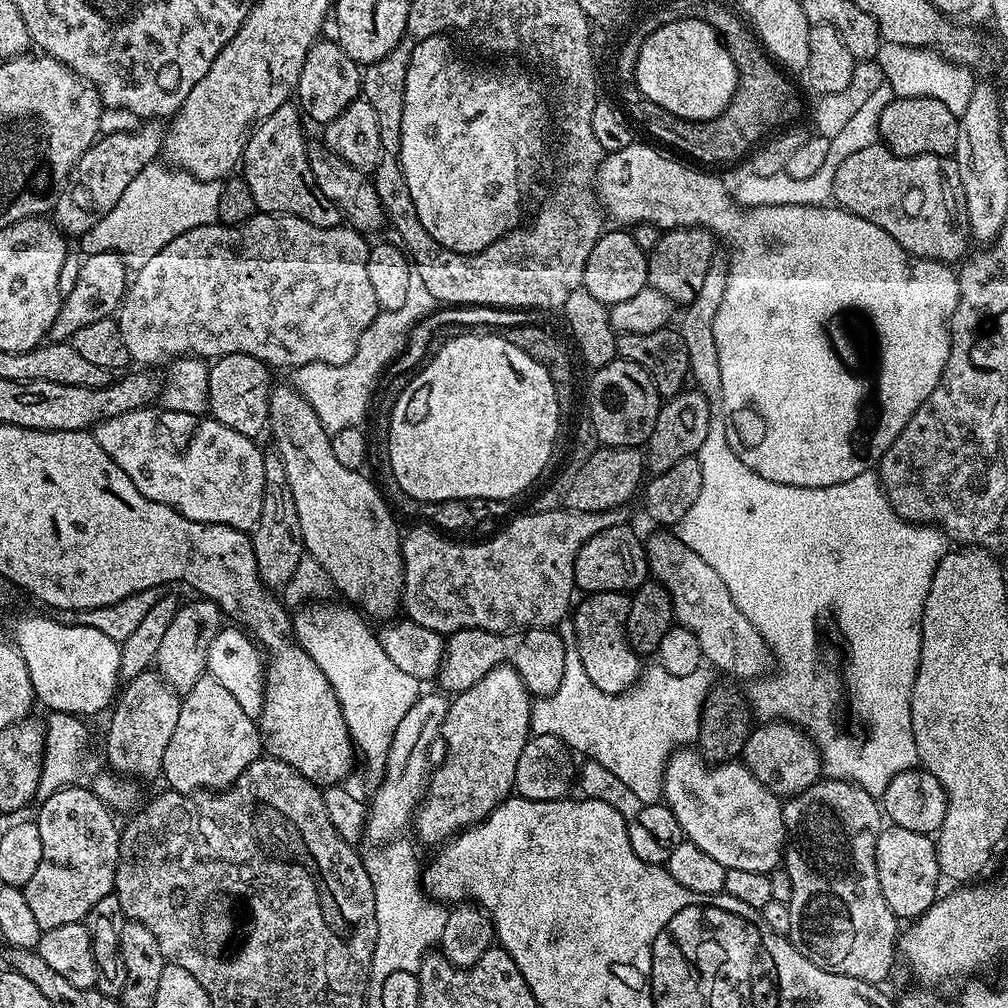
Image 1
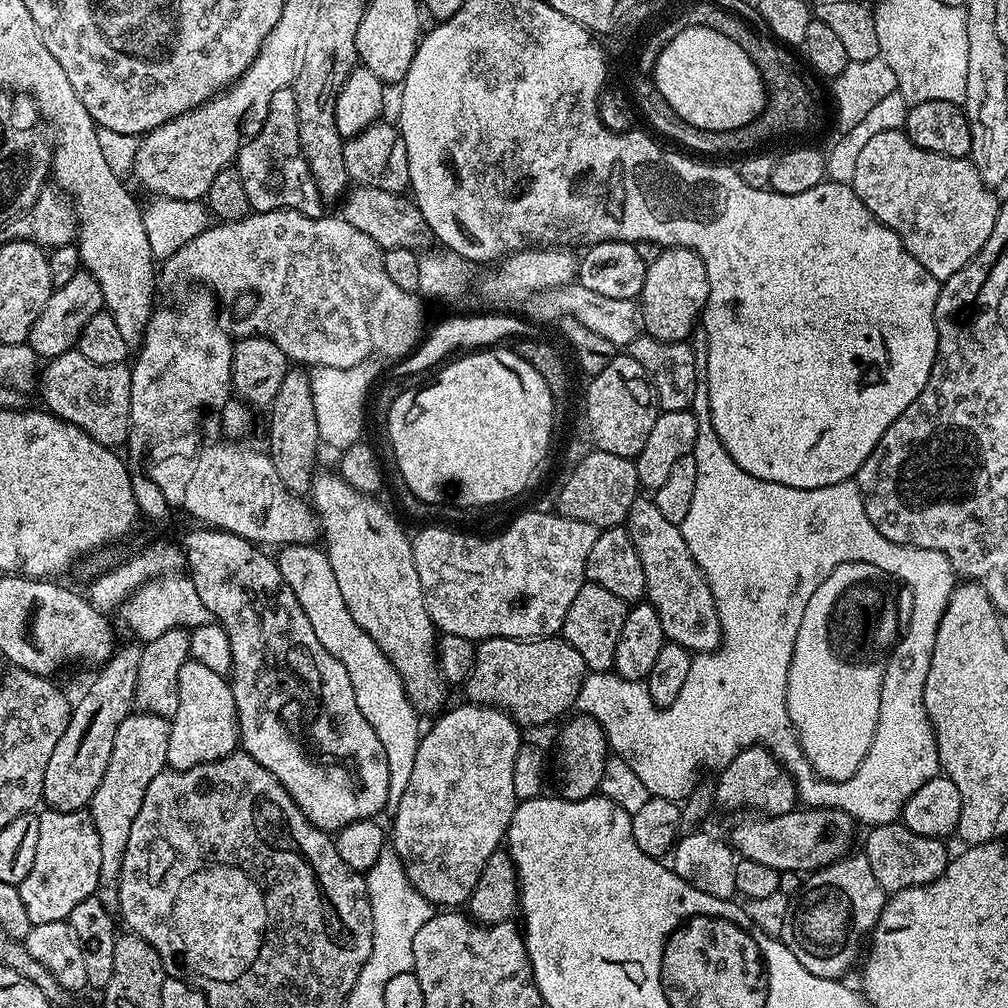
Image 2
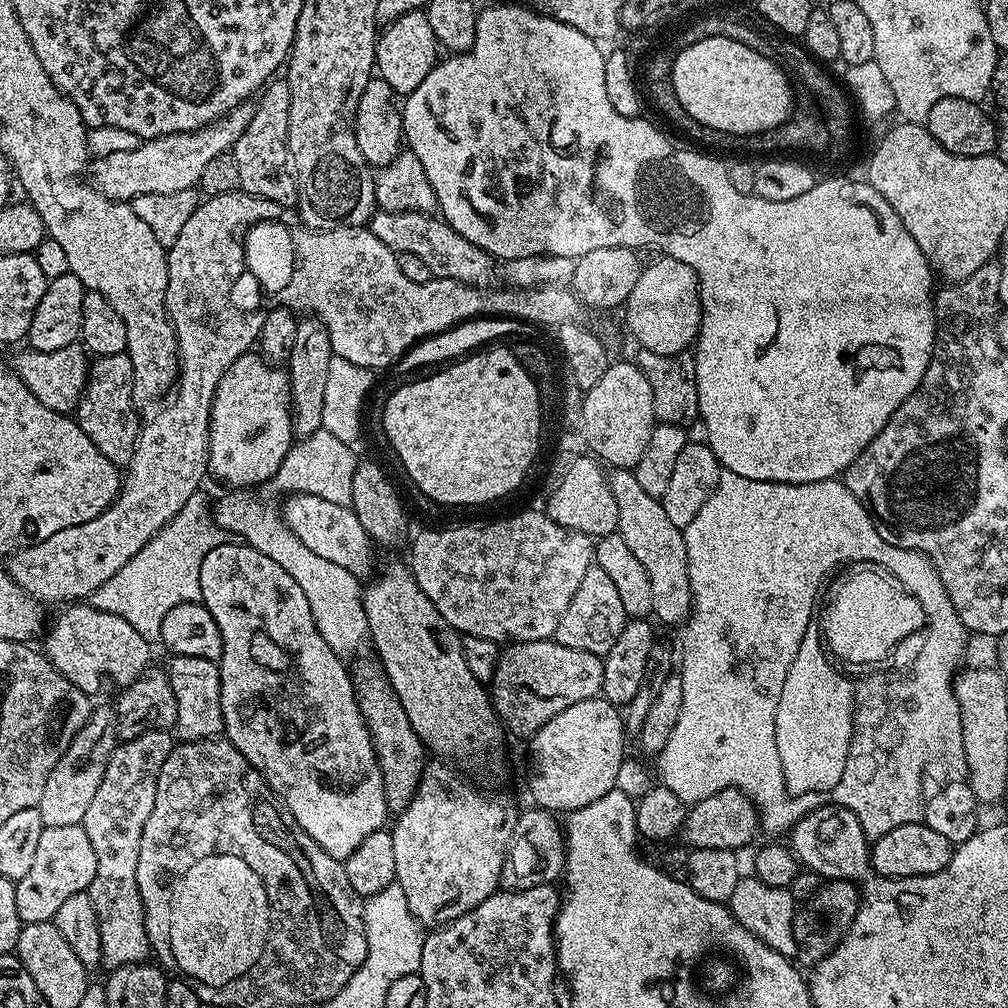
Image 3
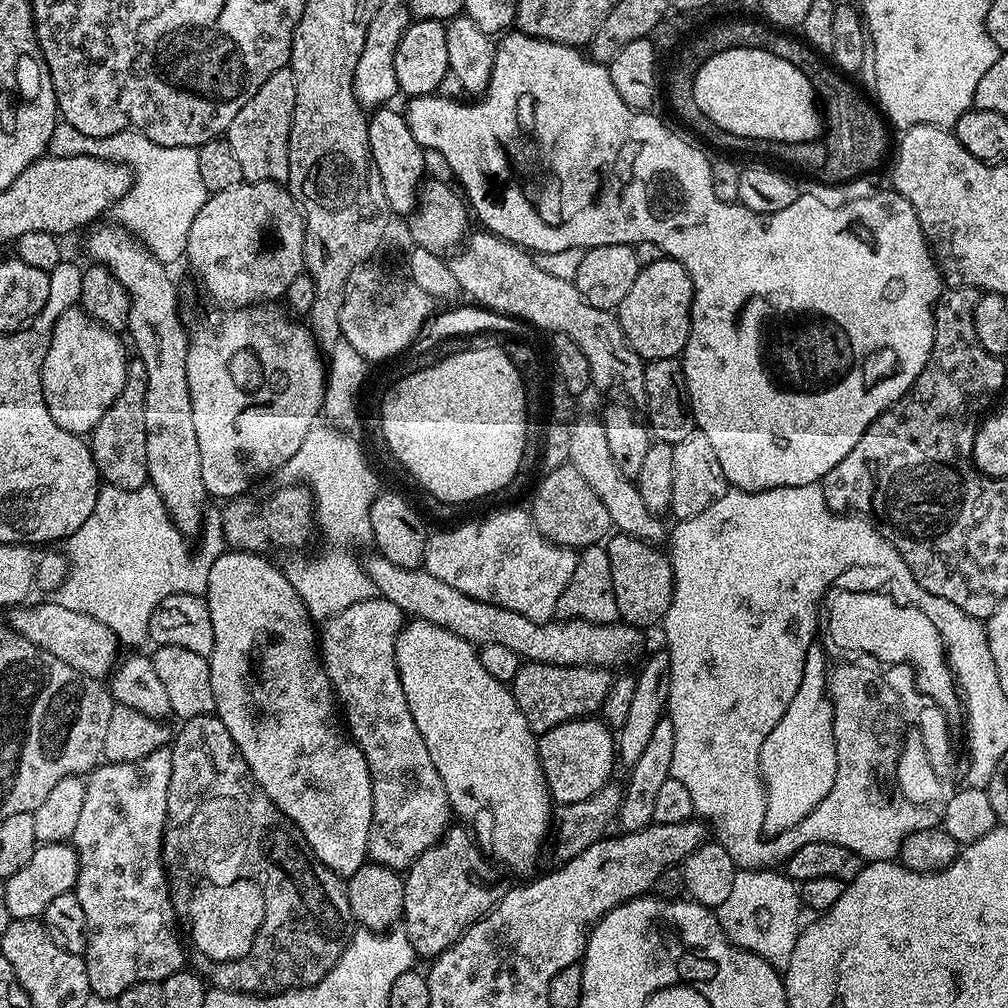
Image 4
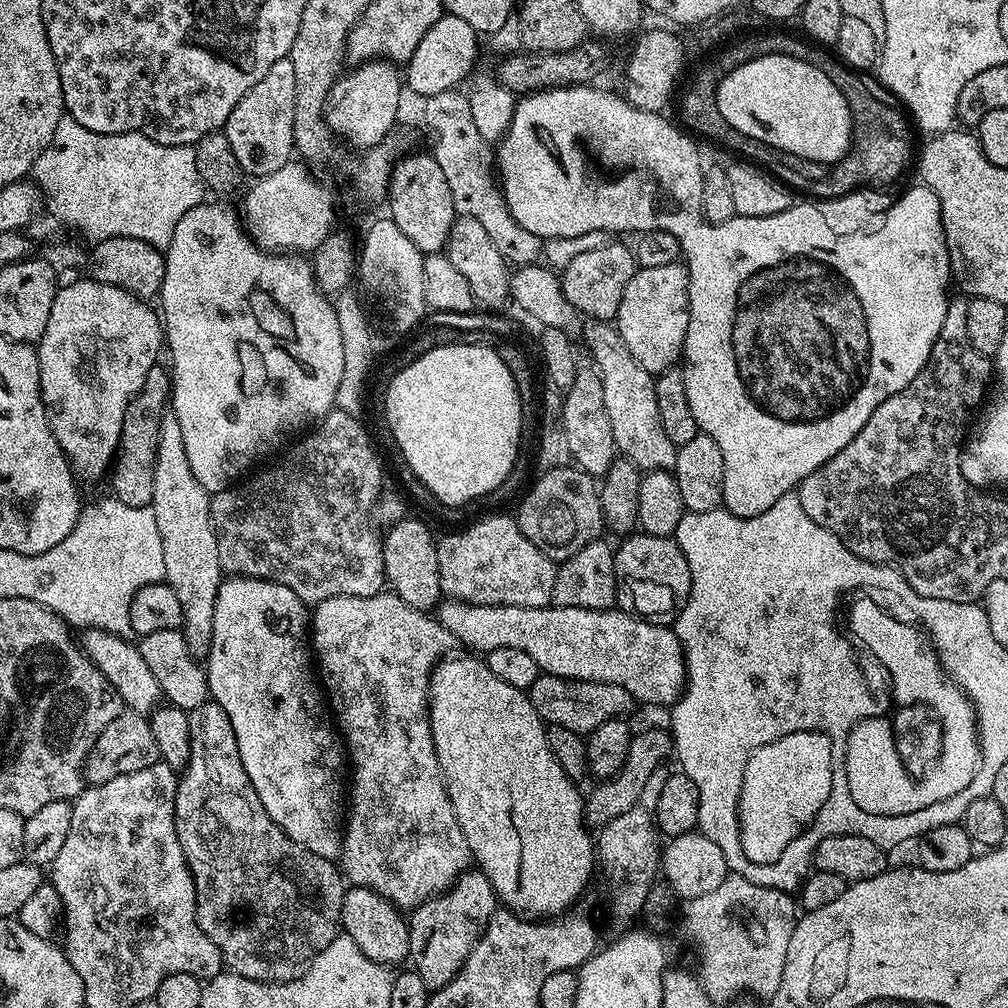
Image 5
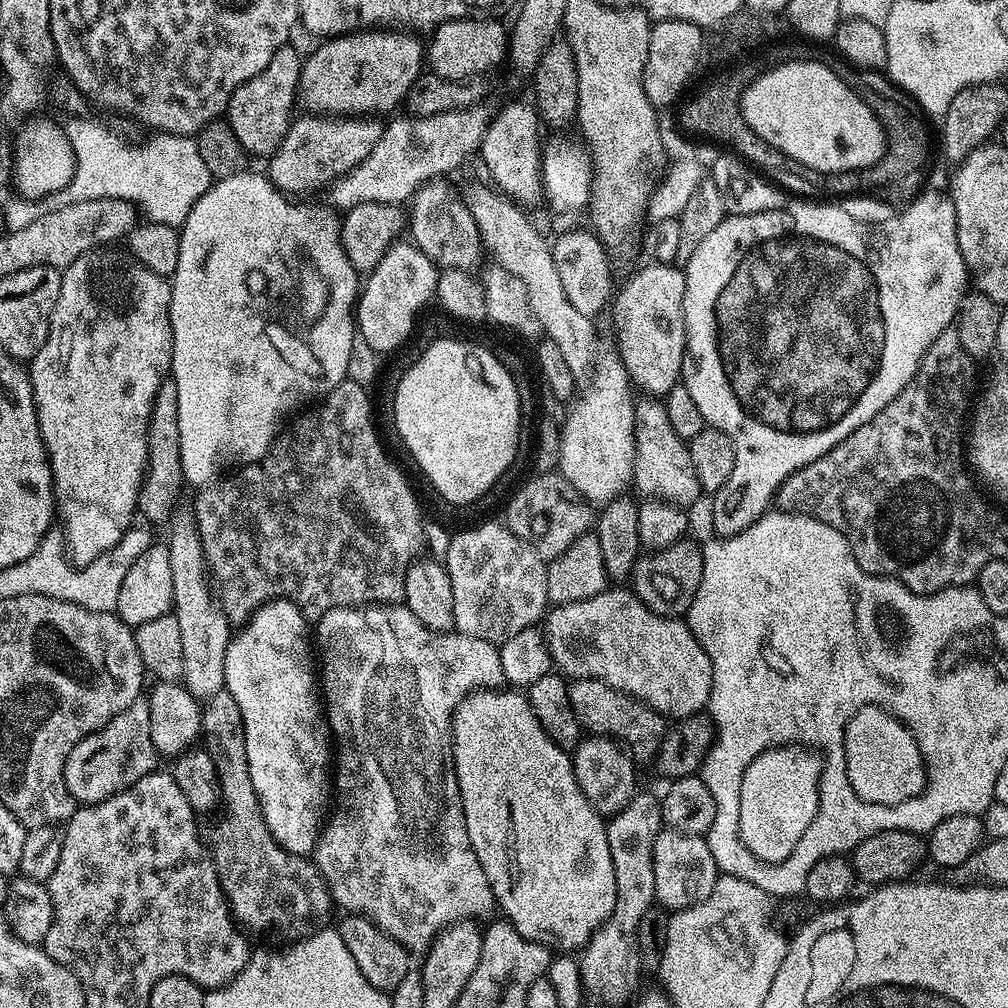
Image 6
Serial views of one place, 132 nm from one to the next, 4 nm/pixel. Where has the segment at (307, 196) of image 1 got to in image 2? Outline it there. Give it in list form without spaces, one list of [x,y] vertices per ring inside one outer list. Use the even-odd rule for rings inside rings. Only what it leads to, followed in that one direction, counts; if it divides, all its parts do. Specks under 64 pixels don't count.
[[[295,87],[283,88],[270,98],[266,122],[240,145],[234,166],[242,174],[246,198],[250,198],[252,212],[301,212],[307,216],[323,216],[326,204],[310,174],[310,166],[300,149],[298,138],[298,102]]]

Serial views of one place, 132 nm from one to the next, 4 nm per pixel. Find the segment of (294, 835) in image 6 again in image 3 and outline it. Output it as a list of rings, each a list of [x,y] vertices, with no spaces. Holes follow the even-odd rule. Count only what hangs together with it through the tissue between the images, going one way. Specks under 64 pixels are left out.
[[[222,543],[202,562],[200,571],[200,585],[202,594],[200,600],[214,614],[214,622],[218,622],[218,630],[222,634],[222,654],[218,661],[220,669],[220,697],[222,698],[222,718],[224,719],[223,735],[240,751],[247,760],[253,764],[264,781],[271,786],[273,792],[284,801],[284,805],[294,814],[298,826],[306,830],[306,834],[316,837],[318,846],[326,850],[330,855],[341,862],[347,860],[358,846],[362,846],[362,841],[370,838],[370,834],[381,831],[385,827],[384,819],[390,815],[390,809],[386,802],[384,784],[380,780],[380,767],[378,758],[374,750],[374,742],[370,730],[364,721],[364,715],[360,709],[360,701],[356,698],[356,686],[353,673],[347,668],[345,661],[335,652],[326,646],[326,638],[318,634],[314,626],[314,614],[310,614],[310,602],[306,602],[306,594],[302,594],[302,586],[278,566],[271,558],[266,558],[258,550],[254,550],[248,544],[237,543],[237,548],[228,548],[227,543]]]

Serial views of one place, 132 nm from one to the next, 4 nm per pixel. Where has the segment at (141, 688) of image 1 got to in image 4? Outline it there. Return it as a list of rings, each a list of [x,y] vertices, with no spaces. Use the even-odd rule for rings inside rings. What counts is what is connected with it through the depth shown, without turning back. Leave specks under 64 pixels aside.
[[[165,746],[154,750],[154,754],[146,754],[146,758],[138,758],[138,762],[101,763],[87,777],[86,802],[82,802],[78,826],[70,843],[78,854],[78,878],[74,891],[86,913],[86,950],[83,957],[92,987],[91,995],[115,1001],[138,982],[162,982],[185,967],[184,948],[172,929],[177,919],[172,908],[172,896],[168,892],[163,854],[171,769],[172,749]]]

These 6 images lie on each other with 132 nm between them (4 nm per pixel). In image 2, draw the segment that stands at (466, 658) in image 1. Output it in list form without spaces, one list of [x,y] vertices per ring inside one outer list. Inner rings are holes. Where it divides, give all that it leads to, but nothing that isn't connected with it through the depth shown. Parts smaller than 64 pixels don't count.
[[[494,638],[476,644],[474,670],[462,685],[474,704],[491,704],[508,713],[517,724],[548,724],[575,705],[586,669],[582,654],[562,638],[507,640]]]

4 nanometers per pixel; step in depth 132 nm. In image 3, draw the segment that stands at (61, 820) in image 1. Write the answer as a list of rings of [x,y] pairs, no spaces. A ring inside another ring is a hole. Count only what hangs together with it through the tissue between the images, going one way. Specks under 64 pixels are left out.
[[[83,824],[45,827],[38,837],[38,851],[34,854],[30,870],[22,879],[15,881],[21,925],[52,921],[66,898],[87,892],[92,885],[95,869],[94,846],[90,846],[90,838]]]

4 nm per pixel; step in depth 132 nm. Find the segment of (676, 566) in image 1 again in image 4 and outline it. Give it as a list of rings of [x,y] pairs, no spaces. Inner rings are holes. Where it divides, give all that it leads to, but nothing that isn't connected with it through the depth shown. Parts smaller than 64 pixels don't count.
[[[583,416],[572,421],[567,463],[572,464],[574,470],[578,470],[578,474],[582,474],[583,480],[593,488],[594,494],[598,494],[617,533],[649,542],[660,542],[663,536],[665,539],[666,528],[664,532],[664,524],[660,521],[663,519],[657,513],[646,510],[646,502],[642,502],[642,494],[638,494],[635,479],[621,474],[618,465],[614,463],[610,446],[606,446],[603,419]]]

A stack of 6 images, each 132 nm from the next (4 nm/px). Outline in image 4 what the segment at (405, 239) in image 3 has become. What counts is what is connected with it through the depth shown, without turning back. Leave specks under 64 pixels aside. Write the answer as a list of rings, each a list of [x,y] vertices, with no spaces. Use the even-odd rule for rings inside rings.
[[[473,231],[450,260],[463,295],[473,296],[471,299],[482,308],[545,328],[548,334],[566,334],[586,354],[597,389],[621,388],[628,396],[643,397],[645,361],[628,345],[619,319],[612,312],[590,306],[573,281],[546,274],[525,249],[490,231],[479,231]]]

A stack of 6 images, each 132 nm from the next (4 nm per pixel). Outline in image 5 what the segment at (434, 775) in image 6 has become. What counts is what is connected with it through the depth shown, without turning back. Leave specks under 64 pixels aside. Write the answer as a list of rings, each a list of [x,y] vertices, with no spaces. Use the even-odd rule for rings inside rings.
[[[385,590],[379,592],[378,594],[374,594],[373,596],[339,596],[338,598],[326,598],[321,604],[317,604],[311,609],[310,628],[310,644],[314,649],[315,663],[318,665],[318,676],[322,681],[323,691],[326,693],[327,703],[330,705],[331,711],[334,713],[334,720],[338,725],[339,735],[342,737],[343,743],[346,745],[347,755],[350,757],[350,796],[352,792],[352,805],[350,805],[349,808],[347,805],[346,808],[346,823],[343,825],[344,845],[340,848],[338,867],[345,881],[347,881],[349,885],[358,888],[373,888],[379,896],[386,898],[389,902],[396,905],[397,908],[401,910],[411,910],[415,908],[417,904],[424,903],[429,896],[438,896],[440,893],[445,892],[448,888],[451,888],[452,884],[461,872],[469,871],[470,861],[472,860],[472,852],[466,846],[466,838],[462,834],[462,826],[458,826],[458,818],[454,814],[452,799],[450,798],[450,794],[444,785],[442,770],[438,766],[438,754],[434,750],[434,738],[432,737],[432,731],[430,730],[430,714],[428,713],[428,688],[432,684],[432,671],[435,670],[437,664],[439,664],[441,660],[445,659],[445,657],[447,657],[453,649],[455,649],[452,647],[457,647],[458,641],[454,638],[454,634],[450,634],[450,630],[446,630],[443,626],[441,626],[439,619],[433,618],[427,612],[419,612],[418,610],[414,610],[409,604],[402,602],[402,598],[398,598],[396,593],[391,590]]]

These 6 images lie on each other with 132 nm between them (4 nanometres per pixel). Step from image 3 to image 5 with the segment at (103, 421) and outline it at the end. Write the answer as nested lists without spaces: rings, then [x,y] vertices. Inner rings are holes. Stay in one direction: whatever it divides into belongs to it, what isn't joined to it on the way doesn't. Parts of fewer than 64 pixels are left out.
[[[157,366],[150,370],[150,374],[146,374],[146,382],[142,382],[142,390],[138,390],[138,394],[128,404],[116,455],[110,465],[111,495],[117,500],[126,502],[126,506],[147,508],[154,498],[154,466],[158,454],[158,430],[162,426],[162,418],[169,407],[171,394],[172,377],[169,369]]]

